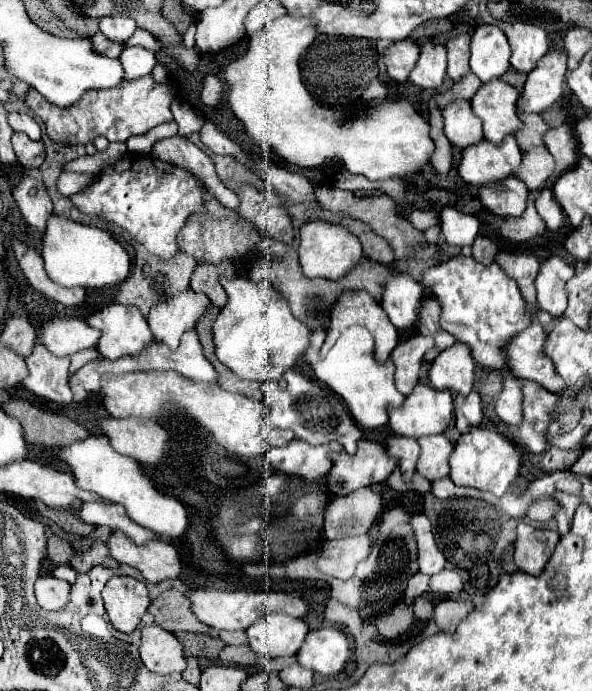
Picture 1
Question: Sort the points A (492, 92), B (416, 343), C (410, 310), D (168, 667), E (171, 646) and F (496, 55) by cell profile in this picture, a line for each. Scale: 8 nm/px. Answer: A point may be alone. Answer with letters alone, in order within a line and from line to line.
A
B
C
D E
F

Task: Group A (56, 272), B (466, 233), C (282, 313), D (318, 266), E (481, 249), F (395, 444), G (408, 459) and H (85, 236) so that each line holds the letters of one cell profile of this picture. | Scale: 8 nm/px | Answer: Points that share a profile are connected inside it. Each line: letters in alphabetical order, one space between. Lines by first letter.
A H
B
C
D
E
F G

